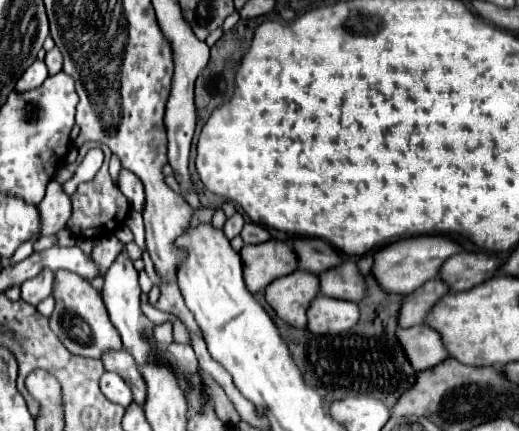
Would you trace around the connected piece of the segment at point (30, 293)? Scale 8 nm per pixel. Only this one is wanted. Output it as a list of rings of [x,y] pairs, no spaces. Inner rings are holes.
[[[44,270],[44,274],[26,280],[20,290],[22,290],[22,300],[38,306],[42,300],[46,300],[52,294],[52,284],[54,284],[54,274],[50,270]]]

